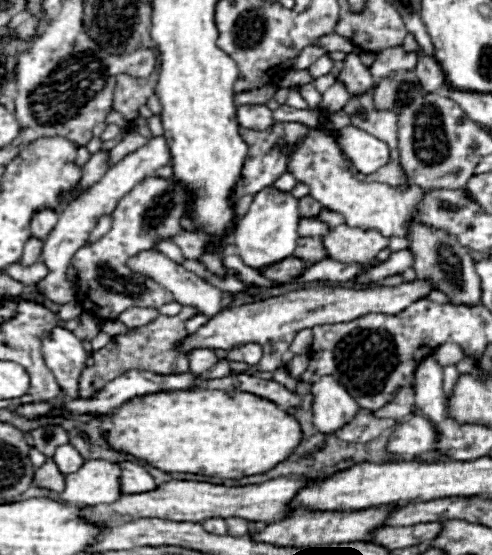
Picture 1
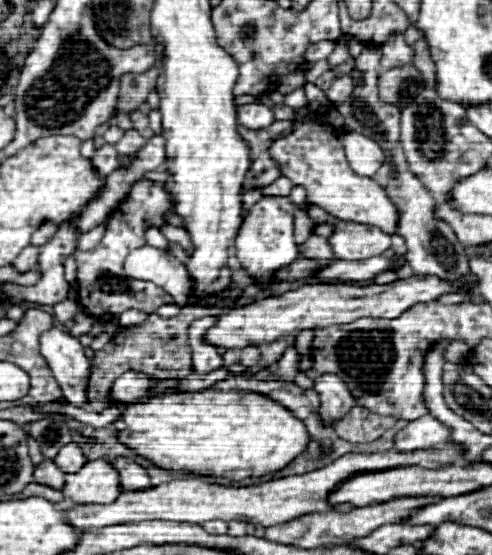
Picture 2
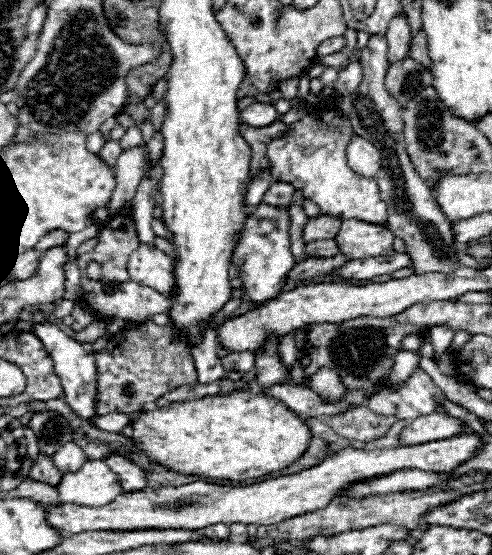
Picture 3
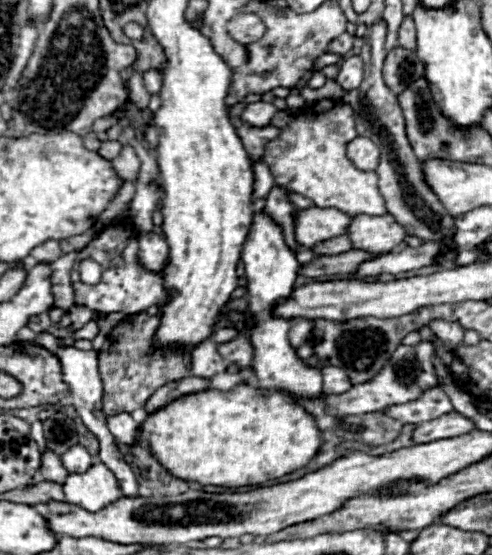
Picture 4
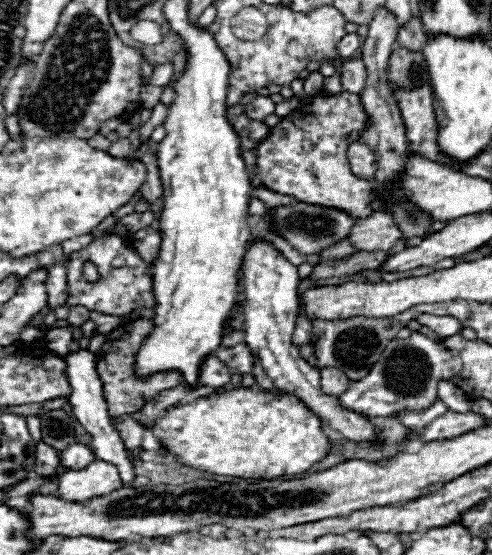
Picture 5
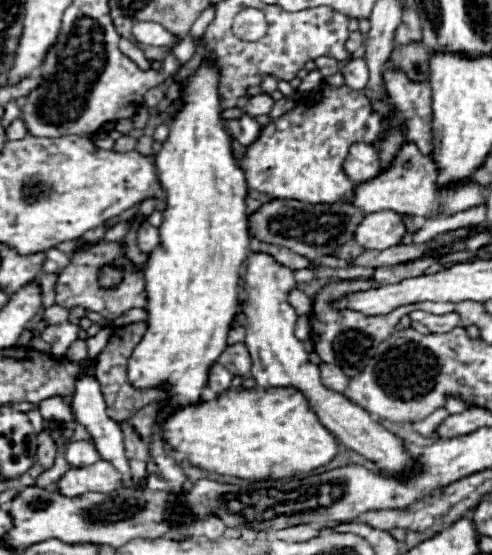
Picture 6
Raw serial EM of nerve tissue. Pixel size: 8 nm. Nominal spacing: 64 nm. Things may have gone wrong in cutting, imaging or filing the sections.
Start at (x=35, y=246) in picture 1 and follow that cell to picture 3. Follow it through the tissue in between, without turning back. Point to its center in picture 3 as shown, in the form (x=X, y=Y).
(x=24, y=269)

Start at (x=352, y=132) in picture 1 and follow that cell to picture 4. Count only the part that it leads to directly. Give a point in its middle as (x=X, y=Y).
(x=363, y=153)

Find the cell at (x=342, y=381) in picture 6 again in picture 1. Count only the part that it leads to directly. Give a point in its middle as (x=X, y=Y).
(x=333, y=409)

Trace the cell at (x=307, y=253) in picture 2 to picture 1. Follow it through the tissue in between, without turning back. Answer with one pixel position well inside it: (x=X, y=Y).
(x=310, y=250)

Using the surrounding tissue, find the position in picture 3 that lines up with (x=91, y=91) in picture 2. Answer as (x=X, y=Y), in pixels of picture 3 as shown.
(x=94, y=87)

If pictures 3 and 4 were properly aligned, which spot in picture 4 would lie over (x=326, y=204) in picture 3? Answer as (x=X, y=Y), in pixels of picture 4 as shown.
(x=327, y=200)

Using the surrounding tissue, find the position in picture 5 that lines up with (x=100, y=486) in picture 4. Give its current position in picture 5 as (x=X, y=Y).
(x=98, y=481)

